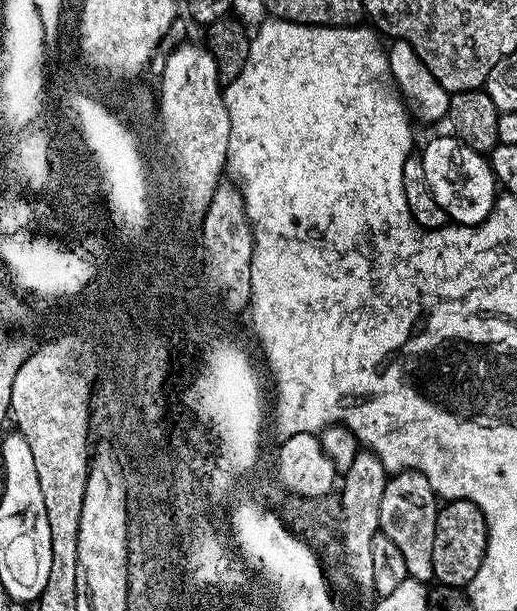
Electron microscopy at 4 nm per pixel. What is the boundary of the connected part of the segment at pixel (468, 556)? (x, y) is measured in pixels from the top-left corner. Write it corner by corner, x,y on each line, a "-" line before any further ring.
456,498
438,507
433,536
433,572
438,585
465,588
477,576
486,551
487,525
477,504

